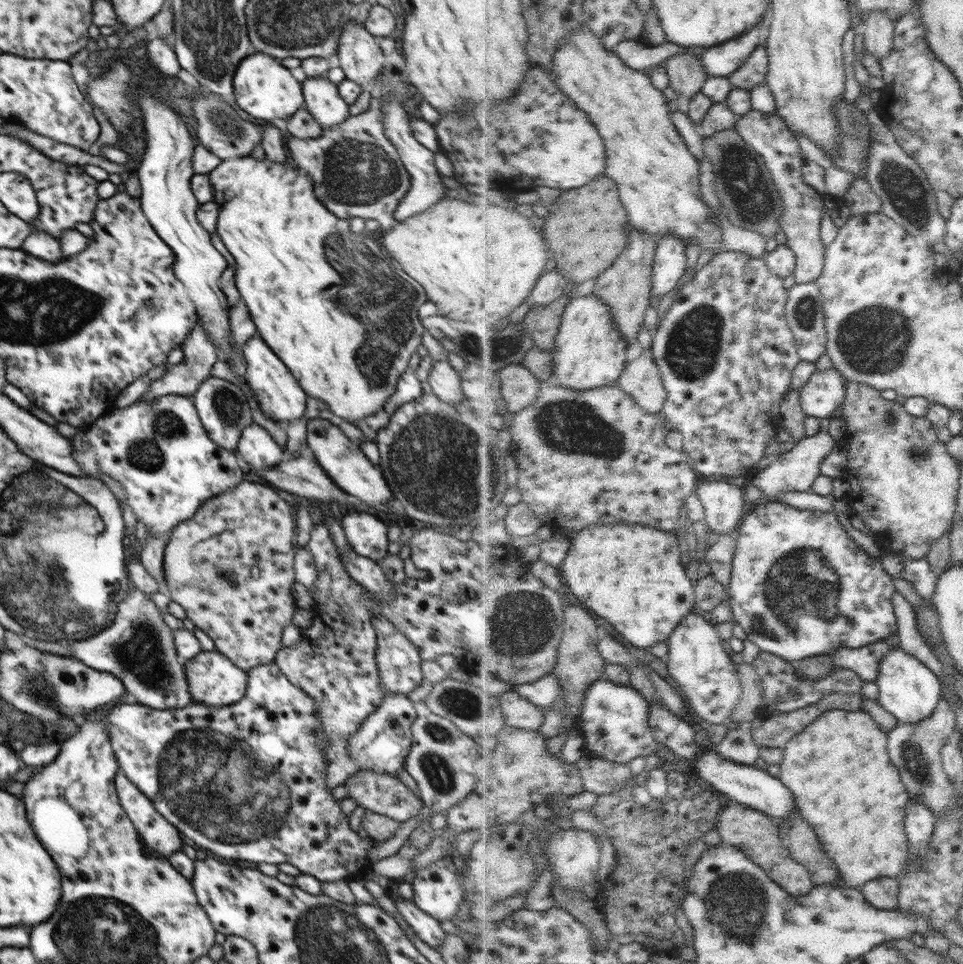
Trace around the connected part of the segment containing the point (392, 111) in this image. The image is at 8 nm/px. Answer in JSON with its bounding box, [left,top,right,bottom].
[381,97,448,221]

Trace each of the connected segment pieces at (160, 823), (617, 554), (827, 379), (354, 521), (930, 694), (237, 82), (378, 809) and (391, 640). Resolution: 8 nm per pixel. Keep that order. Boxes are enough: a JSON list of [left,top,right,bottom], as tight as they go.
[[115,769,184,858],[563,524,696,650],[801,367,848,418],[341,513,388,562],[876,646,944,726],[233,52,304,120],[343,769,424,823],[373,612,423,696]]

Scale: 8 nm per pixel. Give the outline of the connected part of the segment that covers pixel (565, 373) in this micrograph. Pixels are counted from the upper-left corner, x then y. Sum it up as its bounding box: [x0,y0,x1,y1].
[552,294,629,390]

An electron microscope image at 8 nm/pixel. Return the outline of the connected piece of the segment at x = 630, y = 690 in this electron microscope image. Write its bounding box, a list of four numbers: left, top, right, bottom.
[578,678,661,764]

